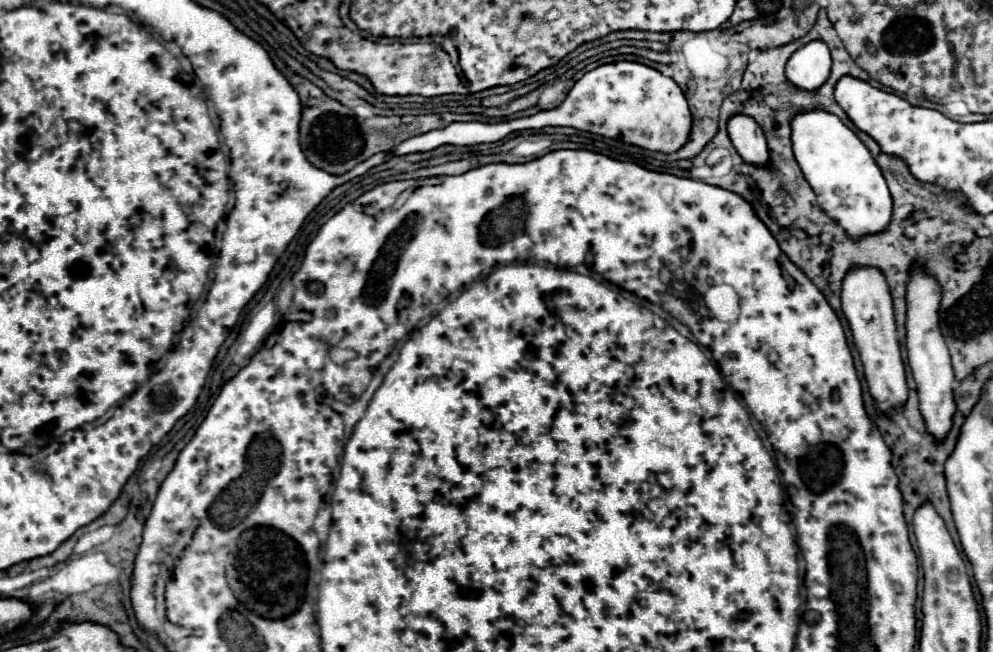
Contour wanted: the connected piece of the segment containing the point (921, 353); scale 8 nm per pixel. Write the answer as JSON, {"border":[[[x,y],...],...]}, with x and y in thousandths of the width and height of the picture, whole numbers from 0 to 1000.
{"border":[[[919,419],[919,431],[915,431],[913,437],[913,462],[913,538],[919,581],[923,587],[925,627],[932,643],[932,661],[938,664],[944,679],[948,679],[958,661],[960,637],[964,633],[960,612],[962,575],[958,566],[954,529],[948,517],[948,508],[944,505],[944,462],[948,462],[948,443],[944,443],[944,431],[940,431],[940,425],[932,425],[932,419]]]}

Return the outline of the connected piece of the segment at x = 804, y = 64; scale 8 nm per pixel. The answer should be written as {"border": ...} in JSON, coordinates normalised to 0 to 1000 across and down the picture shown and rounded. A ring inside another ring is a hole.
{"border":[[[829,63],[809,69],[795,87],[791,100],[791,118],[807,140],[823,140],[835,121],[835,109],[837,84]]]}

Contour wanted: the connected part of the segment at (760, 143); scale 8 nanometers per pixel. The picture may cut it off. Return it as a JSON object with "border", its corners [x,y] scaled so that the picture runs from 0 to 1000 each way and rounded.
{"border":[[[742,176],[742,179],[734,183],[732,201],[734,201],[734,210],[736,210],[742,235],[746,238],[746,244],[750,250],[762,253],[762,256],[774,253],[772,216],[770,216],[770,207],[768,207],[766,195],[762,192],[762,186],[758,186],[756,179],[750,179],[750,176]]]}

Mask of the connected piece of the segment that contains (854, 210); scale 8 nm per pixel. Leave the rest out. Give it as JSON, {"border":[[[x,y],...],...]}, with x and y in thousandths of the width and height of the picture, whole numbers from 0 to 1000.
{"border":[[[819,167],[805,173],[797,186],[799,235],[817,284],[827,321],[845,345],[857,367],[867,367],[877,357],[887,357],[895,348],[899,308],[889,275],[889,265],[867,213],[847,189],[839,173]]]}

